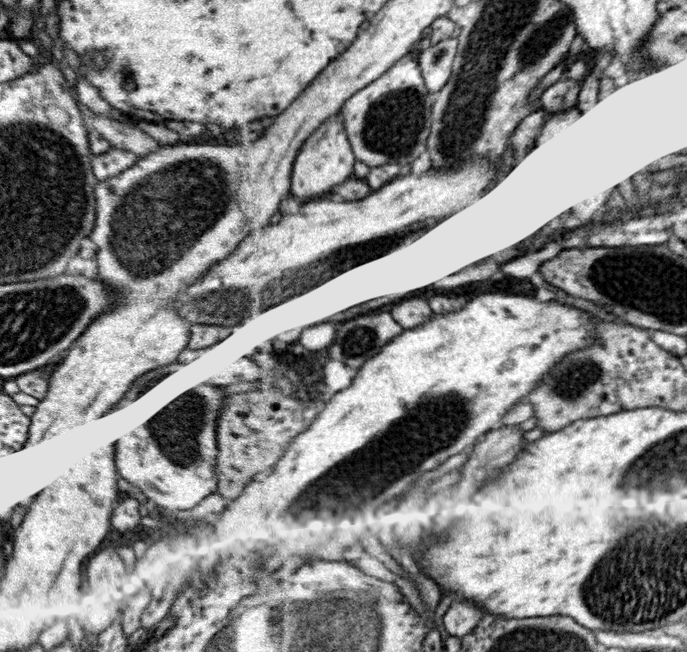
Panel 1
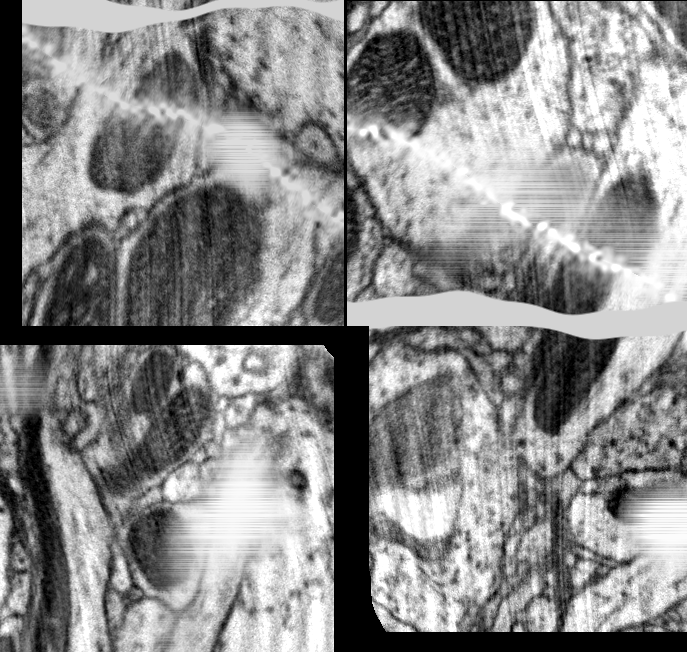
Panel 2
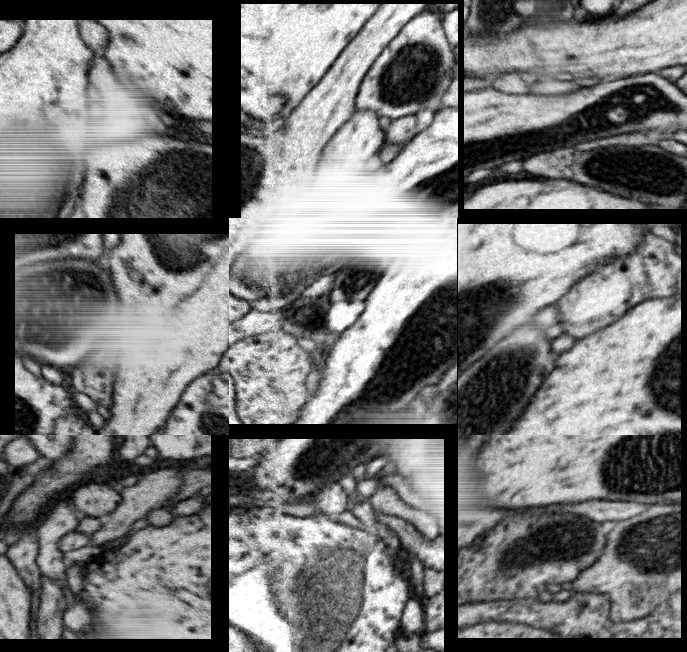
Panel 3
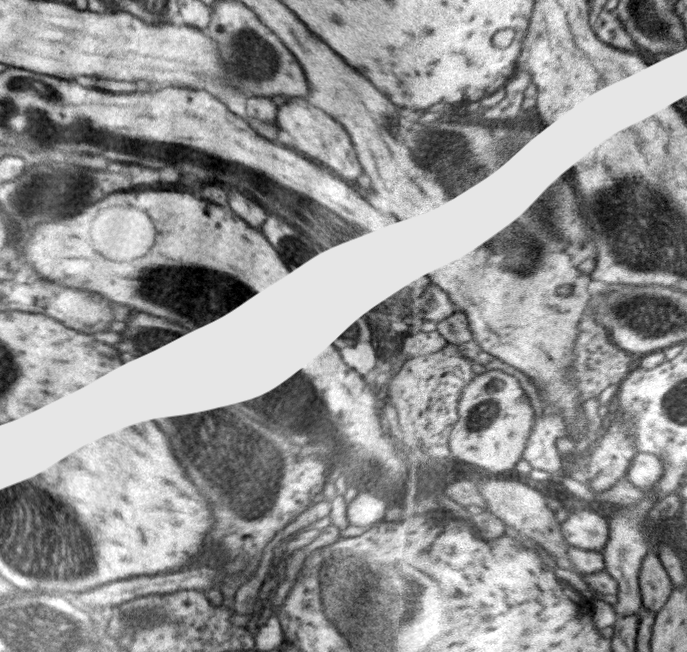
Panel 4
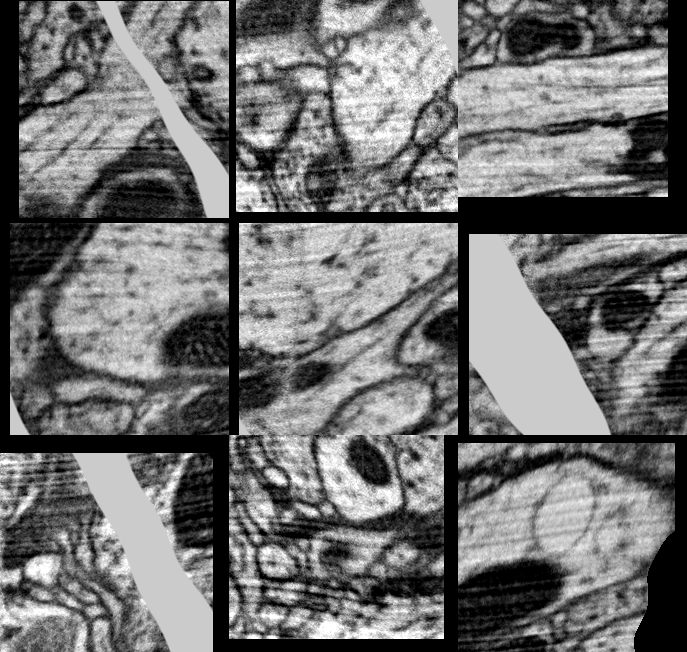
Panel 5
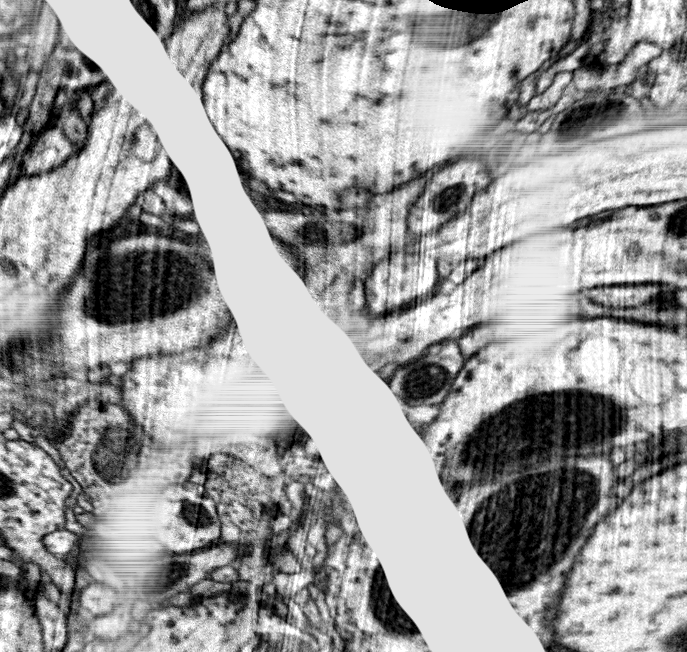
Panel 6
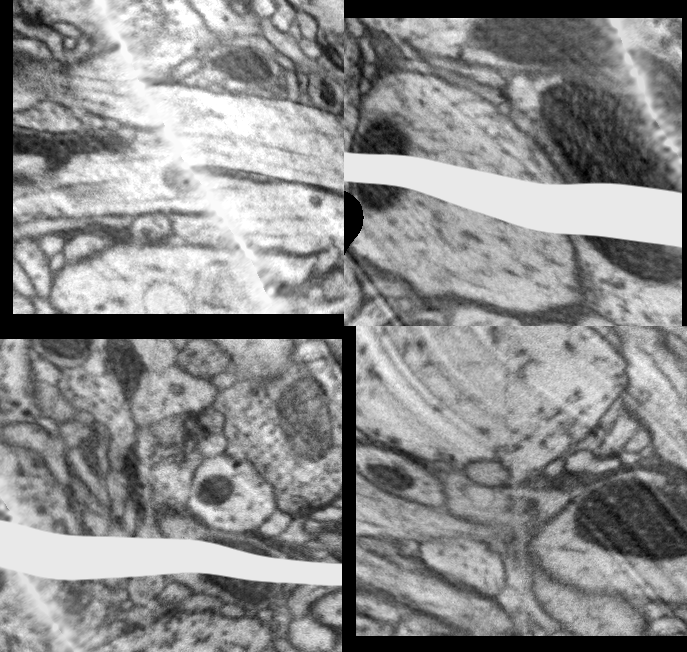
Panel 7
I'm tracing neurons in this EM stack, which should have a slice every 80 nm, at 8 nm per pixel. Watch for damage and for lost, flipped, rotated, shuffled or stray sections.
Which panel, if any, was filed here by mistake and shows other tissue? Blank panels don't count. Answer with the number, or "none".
none

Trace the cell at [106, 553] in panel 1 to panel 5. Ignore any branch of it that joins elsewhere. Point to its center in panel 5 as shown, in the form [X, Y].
[274, 562]

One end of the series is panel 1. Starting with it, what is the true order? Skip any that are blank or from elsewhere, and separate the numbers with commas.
1, 2, 3, 4, 5, 6, 7

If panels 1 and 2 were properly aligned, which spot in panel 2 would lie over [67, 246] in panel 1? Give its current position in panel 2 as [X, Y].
[146, 236]

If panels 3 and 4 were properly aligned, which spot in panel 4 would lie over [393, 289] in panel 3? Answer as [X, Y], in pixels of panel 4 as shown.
[272, 274]

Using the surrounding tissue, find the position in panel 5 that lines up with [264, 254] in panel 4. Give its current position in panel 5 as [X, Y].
[668, 311]

